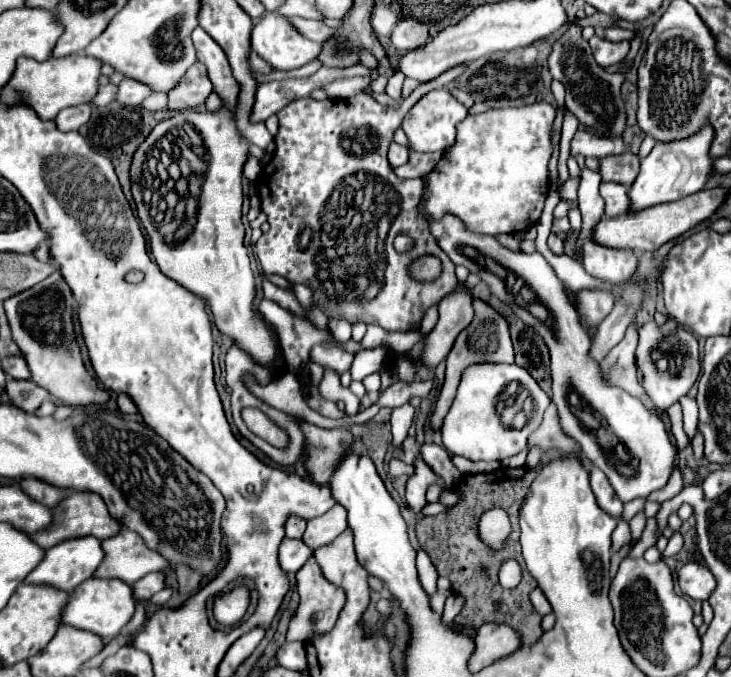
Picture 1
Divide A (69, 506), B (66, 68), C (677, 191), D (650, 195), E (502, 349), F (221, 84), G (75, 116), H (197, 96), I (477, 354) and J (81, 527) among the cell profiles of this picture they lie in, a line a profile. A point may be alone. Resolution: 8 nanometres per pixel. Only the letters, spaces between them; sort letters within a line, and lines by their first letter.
A J
B
C D
E I
F
G
H

